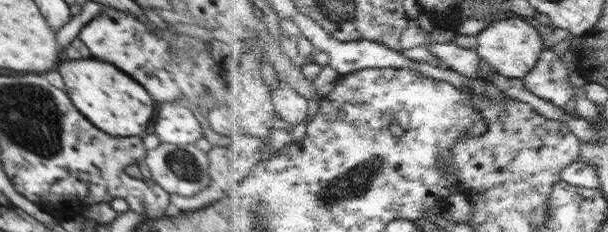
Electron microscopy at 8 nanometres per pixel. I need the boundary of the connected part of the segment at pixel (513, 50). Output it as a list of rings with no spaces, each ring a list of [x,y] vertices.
[[[515,16],[497,18],[479,33],[478,40],[483,60],[489,62],[500,74],[522,80],[537,68],[546,49],[541,32],[531,22]]]

